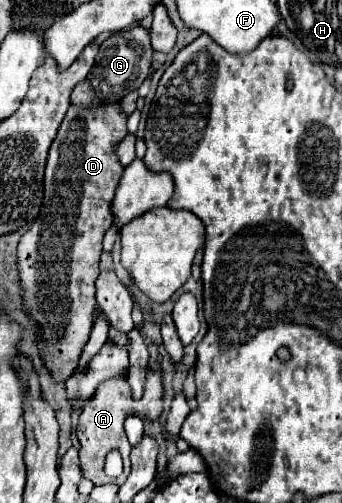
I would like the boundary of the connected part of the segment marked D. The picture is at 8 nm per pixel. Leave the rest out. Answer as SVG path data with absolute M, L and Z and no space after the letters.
M118 103L104 107L70 107L52 147L48 149L46 169L44 169L44 203L40 207L40 215L36 223L22 235L18 243L18 271L20 271L20 297L24 311L38 325L40 331L40 359L44 367L52 373L52 377L62 383L66 381L78 367L84 345L88 343L94 307L96 307L96 287L94 281L98 277L98 261L102 255L102 239L104 233L112 227L110 205L122 175L120 161L116 159L116 143L126 135L126 115L120 113Z

